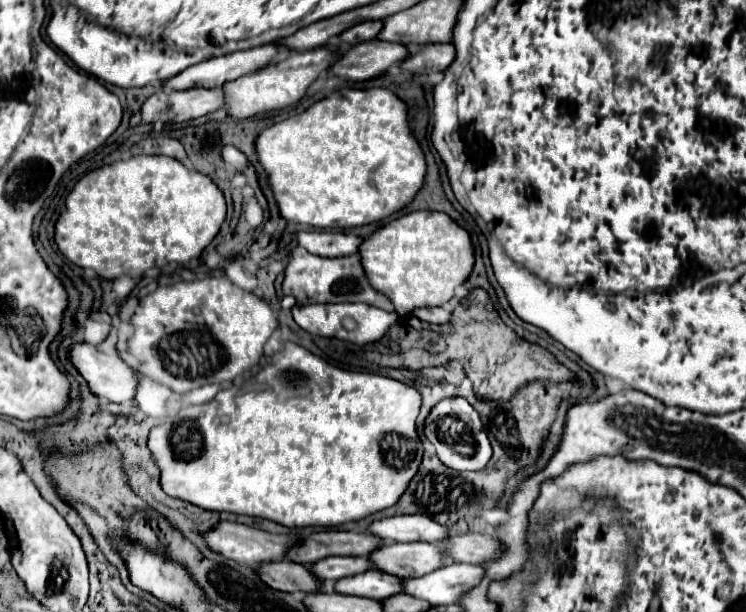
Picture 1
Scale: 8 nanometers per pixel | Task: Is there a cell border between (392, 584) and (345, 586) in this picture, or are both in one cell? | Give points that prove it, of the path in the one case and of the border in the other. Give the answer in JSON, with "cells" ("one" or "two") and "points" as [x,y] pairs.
{"cells":"one","points":[[368,583]]}

